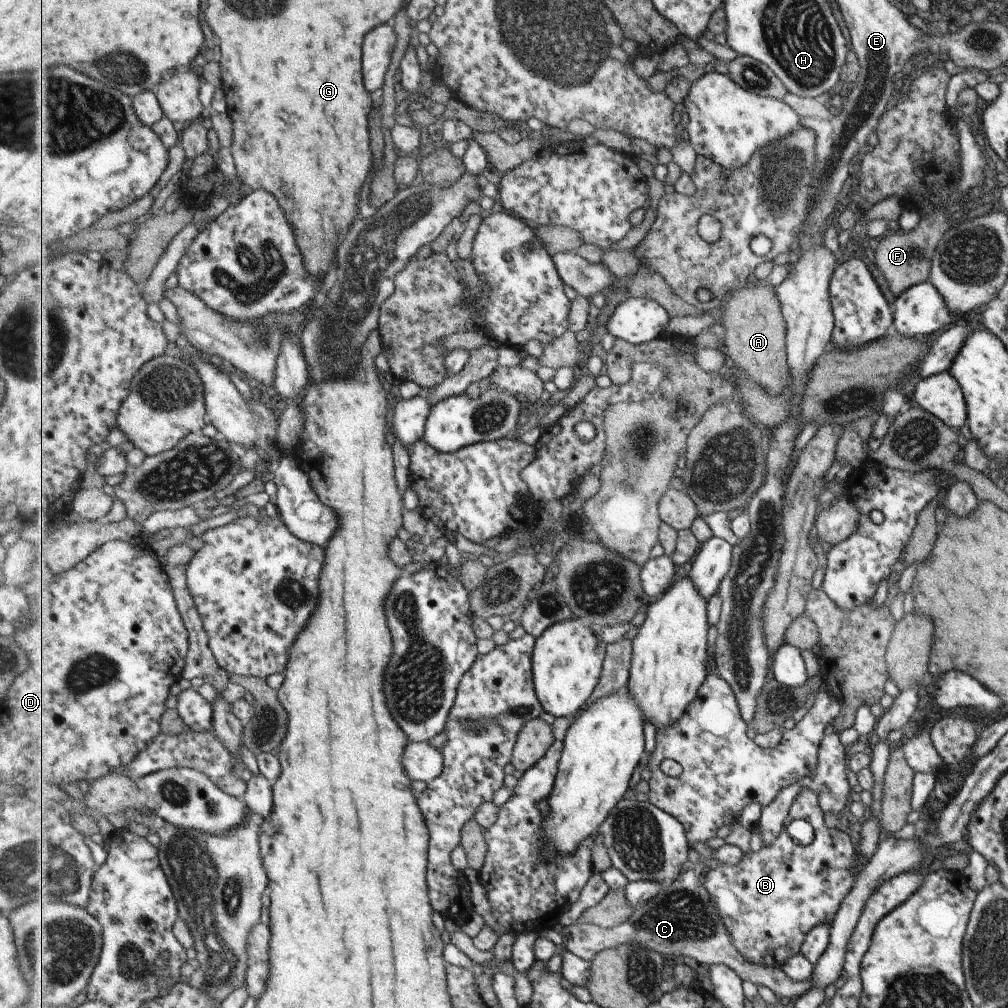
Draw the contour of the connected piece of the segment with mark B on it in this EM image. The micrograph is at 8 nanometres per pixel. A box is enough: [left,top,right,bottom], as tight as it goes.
[703,790,857,966]

